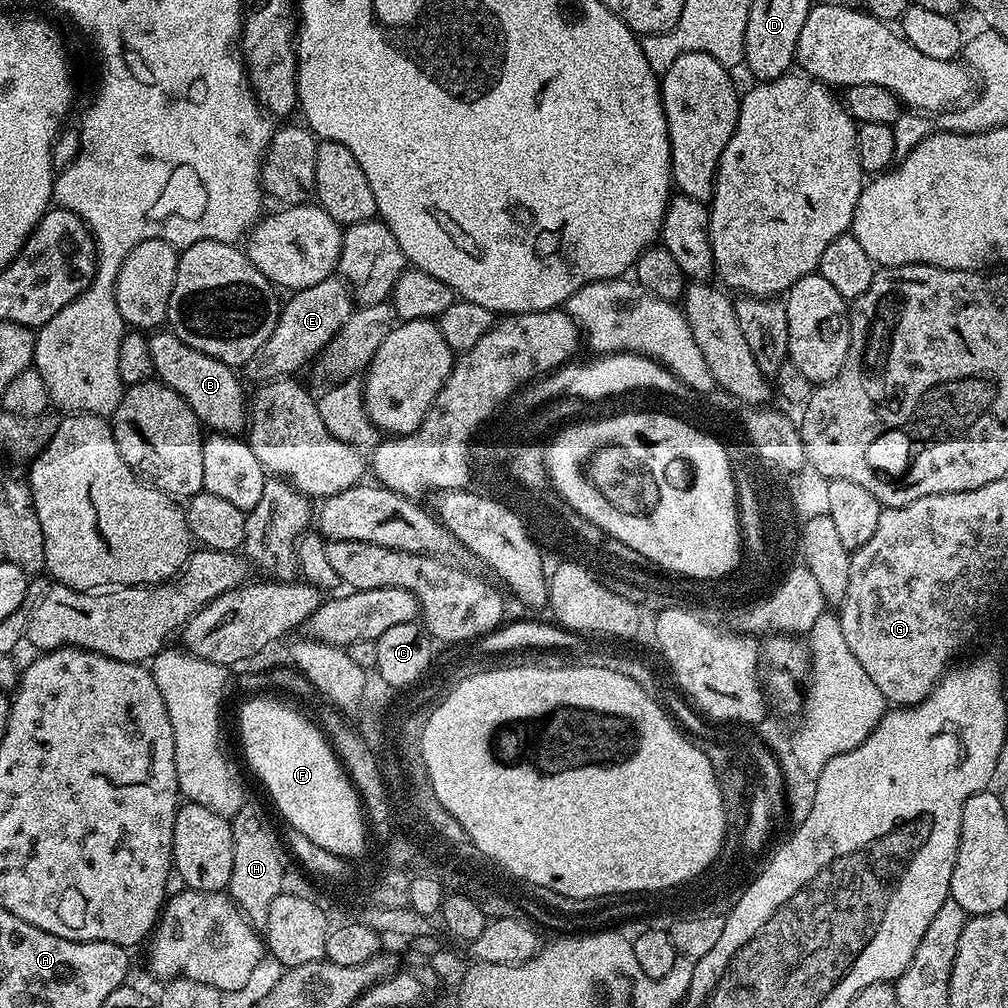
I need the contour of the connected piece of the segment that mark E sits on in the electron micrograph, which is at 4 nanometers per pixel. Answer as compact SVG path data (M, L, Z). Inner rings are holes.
M336 274L327 276L322 282L318 282L318 286L297 288L289 296L292 297L281 307L274 334L266 338L266 342L260 347L258 354L254 354L254 358L242 365L245 381L267 382L295 377L296 371L303 364L311 365L319 357L354 311L352 289Z

